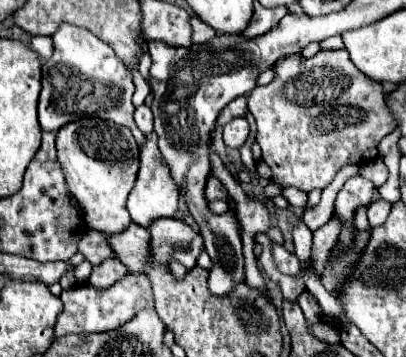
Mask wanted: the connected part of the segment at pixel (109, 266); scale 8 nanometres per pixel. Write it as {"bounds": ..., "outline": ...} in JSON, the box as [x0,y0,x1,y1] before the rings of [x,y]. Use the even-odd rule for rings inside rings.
{"bounds":[90,258,126,288],"outline":[[[106,258],[106,262],[94,266],[92,274],[90,274],[90,284],[96,288],[108,288],[114,282],[118,282],[122,276],[126,276],[126,266],[122,262],[118,262],[118,258]]]}

